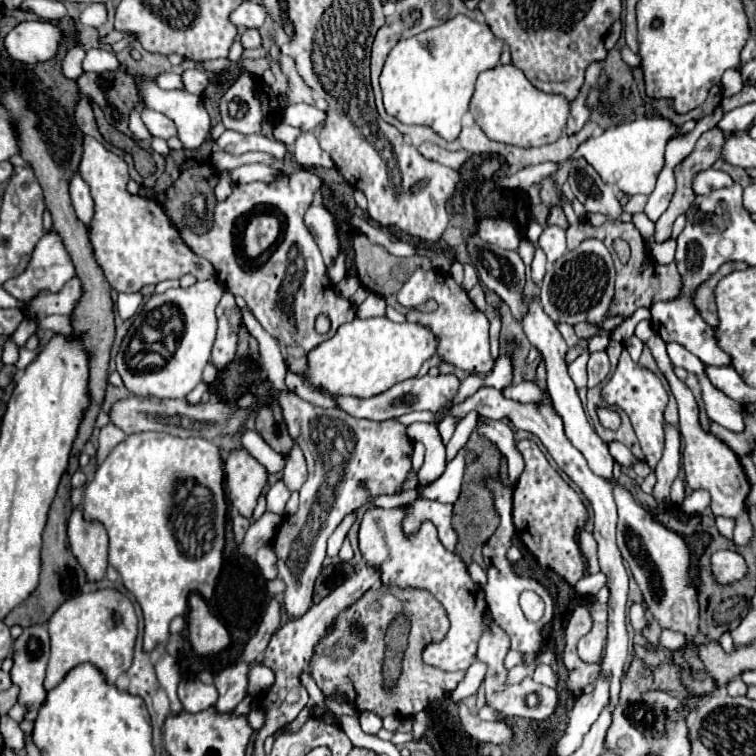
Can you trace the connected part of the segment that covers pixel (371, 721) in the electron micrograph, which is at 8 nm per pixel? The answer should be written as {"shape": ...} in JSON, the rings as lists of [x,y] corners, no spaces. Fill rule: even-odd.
{"shape":[[[361,711],[359,713],[359,723],[361,723],[361,729],[369,735],[377,735],[377,731],[381,729],[381,717],[371,713],[371,711]]]}

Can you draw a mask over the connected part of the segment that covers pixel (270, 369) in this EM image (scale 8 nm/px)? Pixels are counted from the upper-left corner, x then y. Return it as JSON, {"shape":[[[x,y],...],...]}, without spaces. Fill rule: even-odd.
{"shape":[[[243,309],[243,323],[245,329],[257,339],[259,343],[259,353],[261,353],[261,363],[267,371],[267,379],[277,387],[277,389],[287,389],[285,387],[285,363],[283,363],[283,355],[281,355],[281,347],[279,341],[275,337],[271,337],[261,325],[259,321]]]}

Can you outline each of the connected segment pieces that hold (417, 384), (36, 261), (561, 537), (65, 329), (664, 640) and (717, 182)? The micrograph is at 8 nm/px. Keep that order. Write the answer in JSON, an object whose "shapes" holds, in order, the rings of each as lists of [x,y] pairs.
{"shapes":[[[[439,373],[437,377],[431,375],[423,375],[423,377],[413,377],[407,381],[401,381],[397,385],[393,385],[391,389],[387,389],[387,393],[369,397],[369,399],[357,399],[357,397],[335,397],[339,409],[343,409],[345,413],[353,415],[353,417],[361,417],[361,419],[371,419],[371,421],[387,421],[393,417],[399,417],[403,413],[411,413],[411,411],[441,411],[459,391],[459,379],[455,375],[443,375]]],[[[51,229],[51,231],[45,231],[45,235],[43,235],[43,237],[39,239],[39,243],[35,245],[33,255],[31,255],[31,259],[29,259],[29,263],[27,263],[27,269],[25,269],[21,275],[5,281],[3,289],[7,289],[13,297],[19,297],[19,299],[27,301],[27,299],[31,299],[37,291],[43,291],[43,289],[59,291],[71,277],[75,277],[73,261],[71,261],[69,253],[67,253],[67,249],[65,249],[65,245],[63,245],[63,239],[59,237],[59,233],[57,233],[55,229]]],[[[517,441],[517,451],[523,455],[525,467],[523,473],[519,475],[519,481],[513,489],[513,523],[515,523],[515,531],[519,533],[521,543],[535,555],[535,559],[553,569],[567,585],[575,587],[575,583],[585,575],[585,563],[577,545],[577,533],[587,525],[589,521],[589,513],[587,507],[583,505],[583,501],[579,499],[579,495],[569,487],[569,483],[565,483],[561,479],[561,475],[547,463],[545,455],[541,453],[541,449],[537,447],[537,443],[533,441]]],[[[51,315],[51,317],[45,317],[39,321],[41,327],[47,327],[51,331],[57,331],[57,333],[71,333],[71,321],[69,317],[65,315]]],[[[665,629],[665,631],[661,633],[661,645],[667,647],[667,649],[671,649],[671,651],[675,651],[679,645],[683,645],[683,635]]],[[[705,169],[701,173],[697,173],[695,181],[693,181],[693,191],[697,195],[709,195],[715,189],[721,187],[731,187],[733,179],[725,173],[725,171],[715,171],[715,169]]]]}

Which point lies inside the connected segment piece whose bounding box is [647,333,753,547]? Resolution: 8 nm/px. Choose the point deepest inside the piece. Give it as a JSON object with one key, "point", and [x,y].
{"point":[709,464]}

